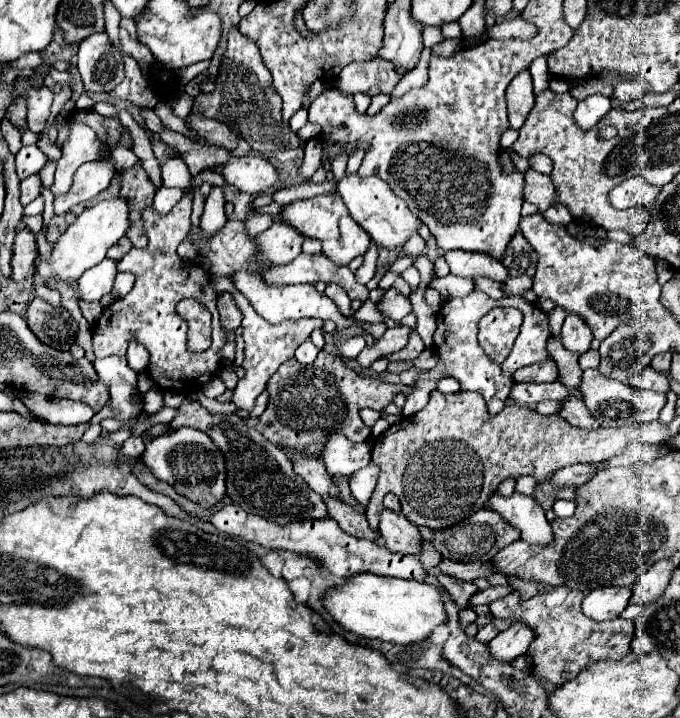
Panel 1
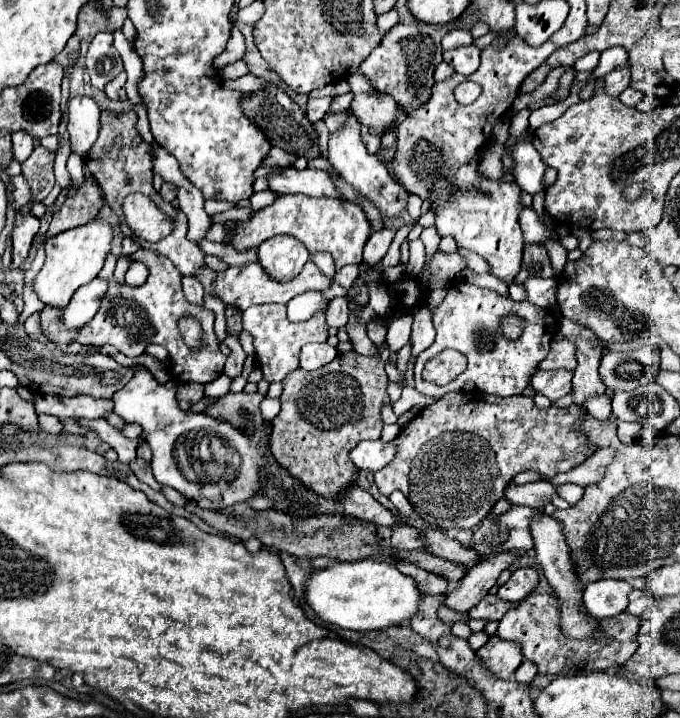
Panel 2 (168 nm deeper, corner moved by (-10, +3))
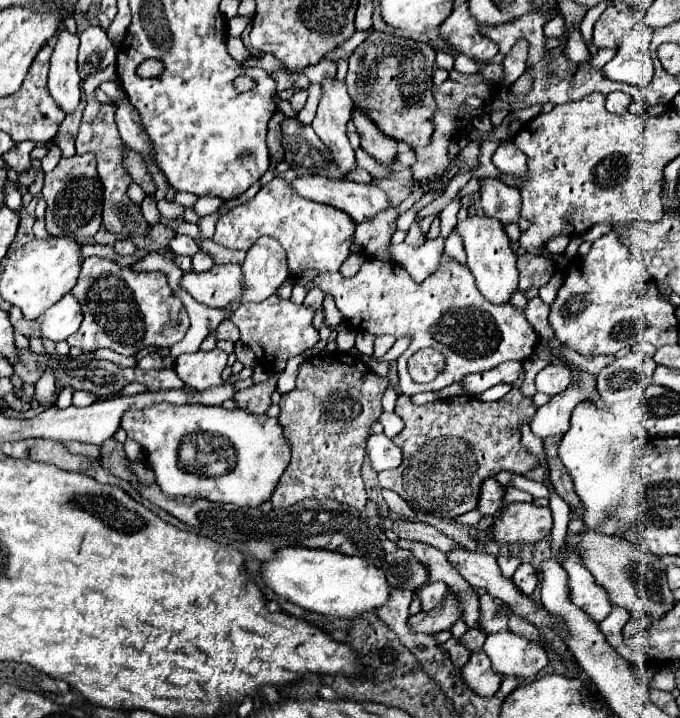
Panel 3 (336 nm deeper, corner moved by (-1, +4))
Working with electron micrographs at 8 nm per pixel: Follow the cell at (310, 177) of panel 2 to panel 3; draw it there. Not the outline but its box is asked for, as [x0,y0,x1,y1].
[289,176,389,224]

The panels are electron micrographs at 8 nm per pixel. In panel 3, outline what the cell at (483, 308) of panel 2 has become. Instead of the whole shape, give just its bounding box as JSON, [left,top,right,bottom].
[307,256,539,396]

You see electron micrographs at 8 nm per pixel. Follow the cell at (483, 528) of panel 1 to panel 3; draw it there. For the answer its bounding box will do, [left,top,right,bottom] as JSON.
[487,502,551,544]

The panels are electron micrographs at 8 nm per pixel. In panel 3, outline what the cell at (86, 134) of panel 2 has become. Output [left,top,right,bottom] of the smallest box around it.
[49,30,81,114]

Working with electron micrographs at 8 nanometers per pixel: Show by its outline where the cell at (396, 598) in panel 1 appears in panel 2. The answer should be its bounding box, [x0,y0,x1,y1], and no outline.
[304,559,422,631]

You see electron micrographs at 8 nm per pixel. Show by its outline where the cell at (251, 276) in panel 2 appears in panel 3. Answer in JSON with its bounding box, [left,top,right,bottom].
[181,266,241,308]

